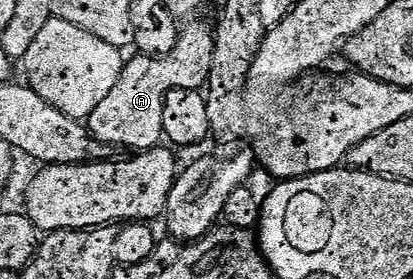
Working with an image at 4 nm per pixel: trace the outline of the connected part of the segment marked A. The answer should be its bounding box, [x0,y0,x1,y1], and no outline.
[88,20,216,151]

